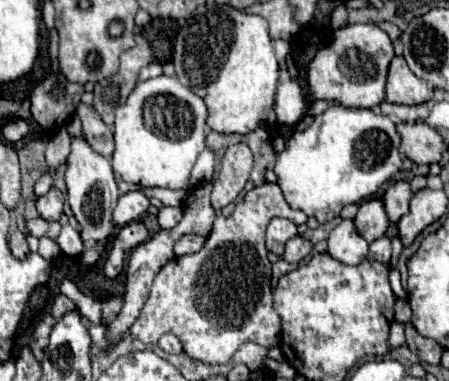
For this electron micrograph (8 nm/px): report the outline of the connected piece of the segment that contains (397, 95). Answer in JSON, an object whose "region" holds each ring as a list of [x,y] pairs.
{"region":[[[394,56],[388,70],[386,102],[394,104],[422,104],[432,98],[428,84],[412,74],[404,56]]]}

